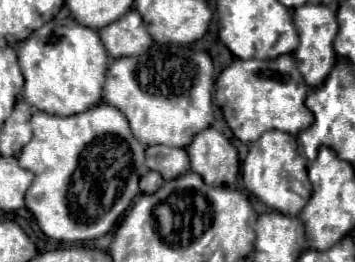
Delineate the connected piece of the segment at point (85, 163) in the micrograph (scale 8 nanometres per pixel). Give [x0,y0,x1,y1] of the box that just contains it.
[18,102,148,242]

